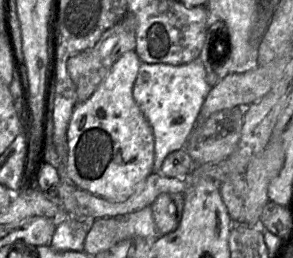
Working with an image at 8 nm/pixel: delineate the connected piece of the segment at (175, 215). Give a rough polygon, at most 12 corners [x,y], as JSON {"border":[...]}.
{"border":[[163,193],[150,205],[158,231],[181,220],[184,195]]}

